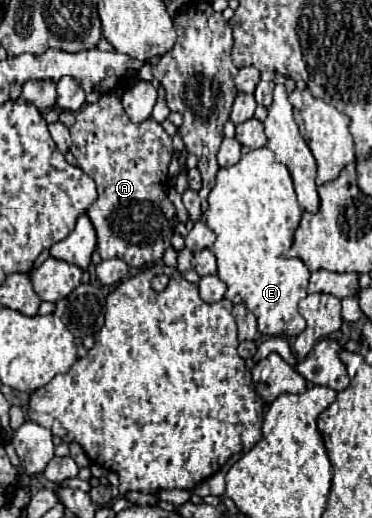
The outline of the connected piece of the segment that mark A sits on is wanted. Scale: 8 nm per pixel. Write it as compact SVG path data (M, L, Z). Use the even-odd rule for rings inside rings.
M103 94L95 104L87 104L77 112L77 122L69 128L71 130L71 154L77 158L79 168L91 176L97 184L99 198L89 206L87 216L91 218L97 230L97 250L103 260L107 258L121 258L133 268L149 266L163 258L163 252L171 246L175 220L175 206L167 198L169 178L167 168L173 158L173 144L171 136L157 124L153 118L133 124L123 110L121 98L115 94Z

